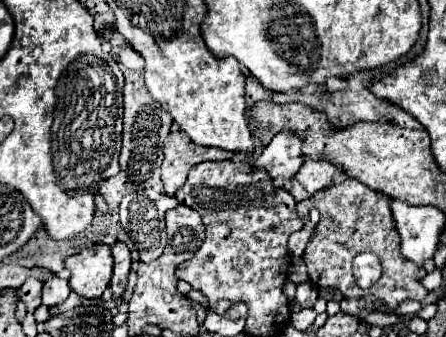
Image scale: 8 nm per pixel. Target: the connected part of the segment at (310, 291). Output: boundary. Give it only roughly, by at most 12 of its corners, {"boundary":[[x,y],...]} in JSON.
{"boundary":[[303,283],[297,287],[293,303],[301,309],[313,307],[317,289]]}

